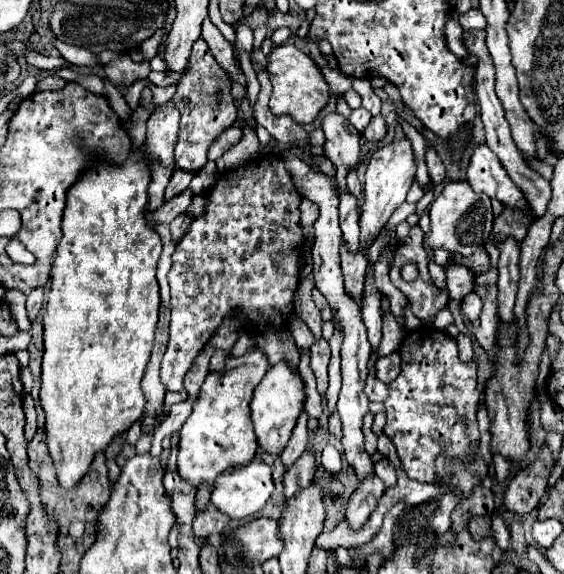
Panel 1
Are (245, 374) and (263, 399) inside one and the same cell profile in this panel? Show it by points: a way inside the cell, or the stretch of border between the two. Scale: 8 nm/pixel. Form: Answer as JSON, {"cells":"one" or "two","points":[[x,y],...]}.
{"cells":"two","points":[[260,451],[252,423],[250,403],[256,387],[268,372],[269,367]]}

